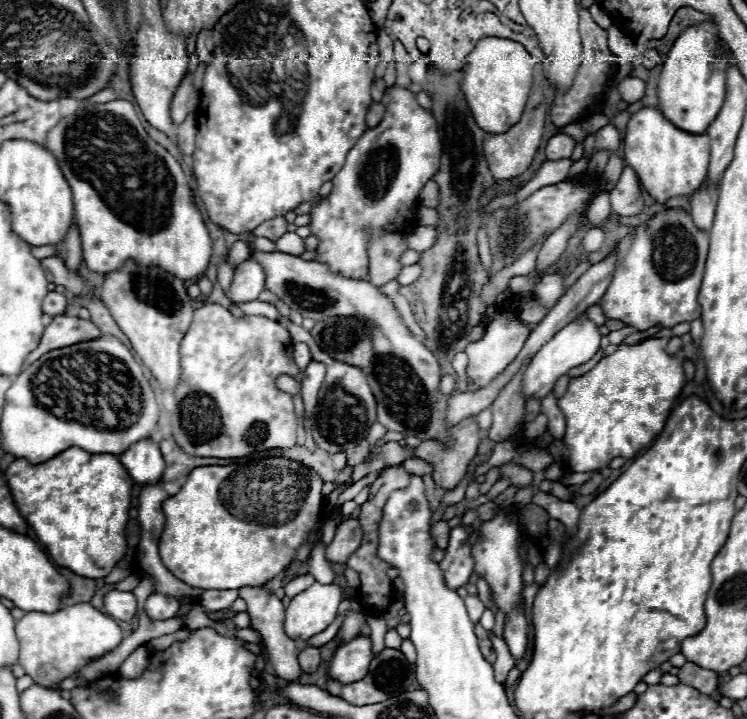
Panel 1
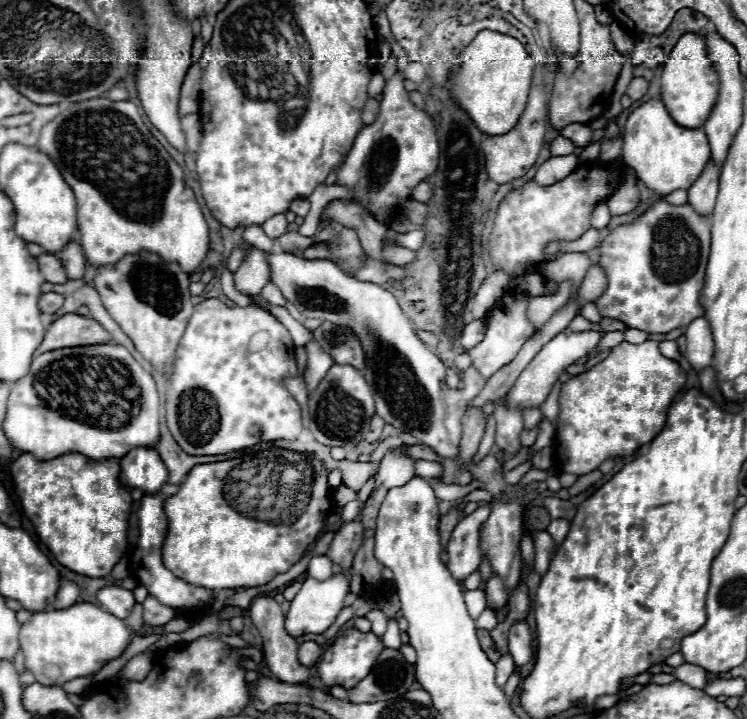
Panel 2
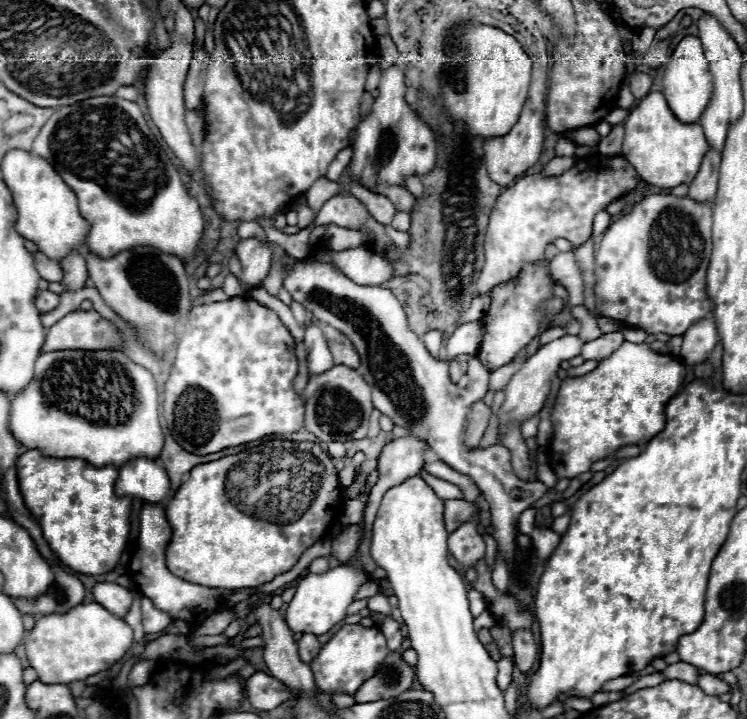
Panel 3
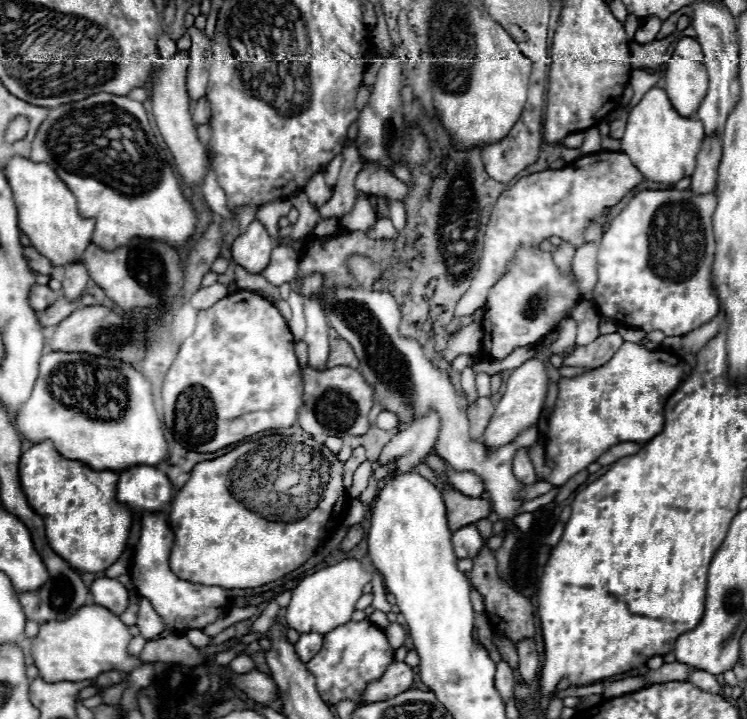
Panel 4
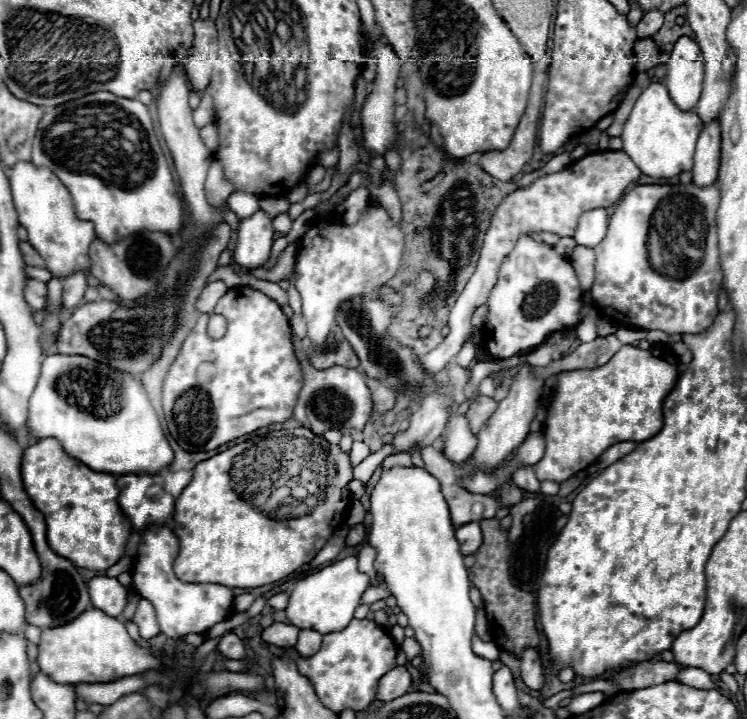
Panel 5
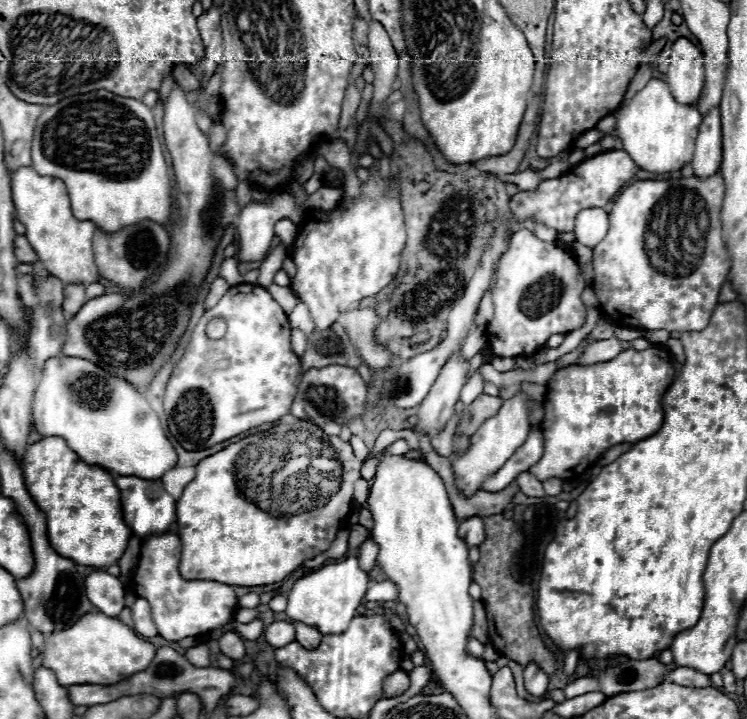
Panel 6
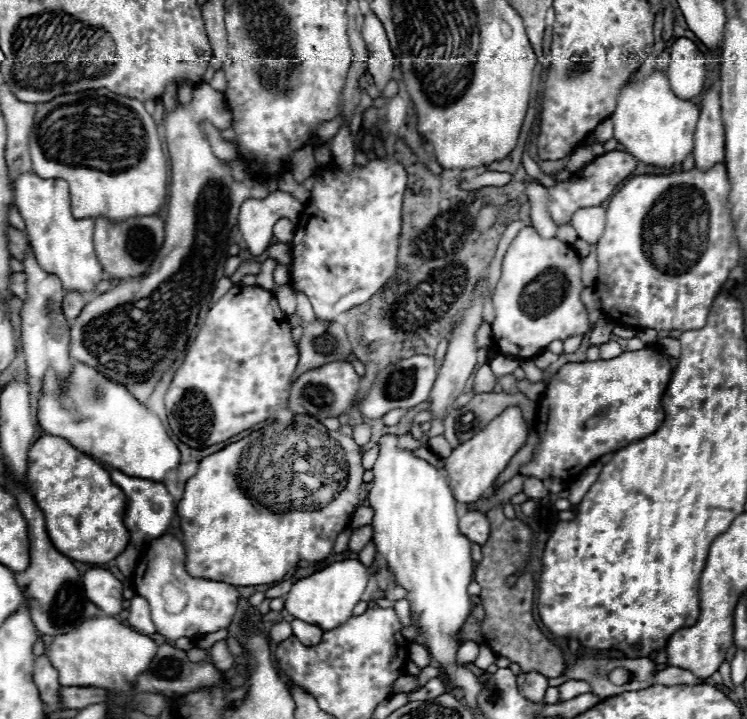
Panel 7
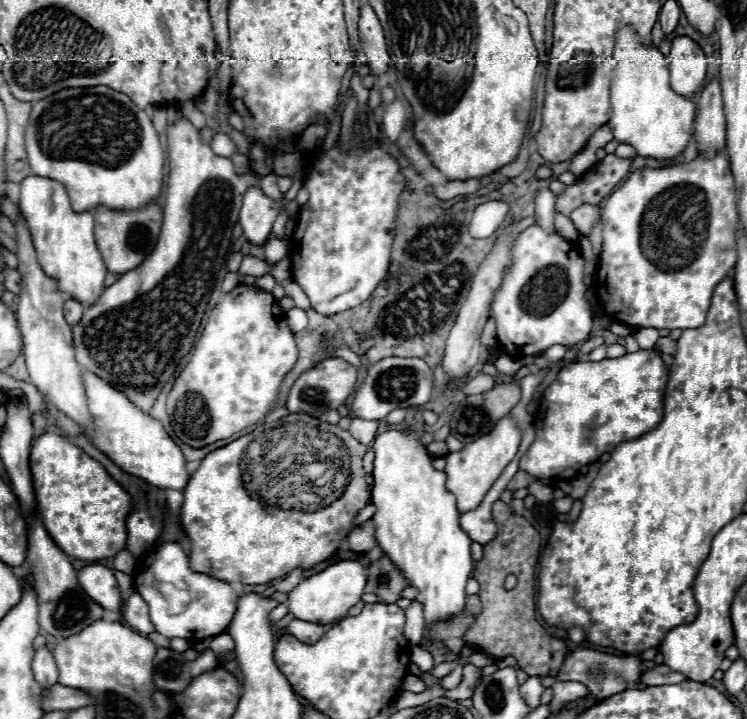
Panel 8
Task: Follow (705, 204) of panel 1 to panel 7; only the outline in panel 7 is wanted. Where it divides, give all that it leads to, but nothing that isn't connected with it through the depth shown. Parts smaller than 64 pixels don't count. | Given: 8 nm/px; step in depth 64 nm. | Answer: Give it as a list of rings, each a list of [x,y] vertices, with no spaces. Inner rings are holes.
[[[718,90],[704,92],[700,106],[700,120],[694,132],[694,162],[696,168],[708,170],[724,160],[724,124],[720,114]]]

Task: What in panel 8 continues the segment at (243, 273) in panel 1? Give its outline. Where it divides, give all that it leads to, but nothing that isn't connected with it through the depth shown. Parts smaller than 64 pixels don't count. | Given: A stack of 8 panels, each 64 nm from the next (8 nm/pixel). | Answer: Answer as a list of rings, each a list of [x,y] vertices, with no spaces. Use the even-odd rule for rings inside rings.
[[[250,188],[244,194],[240,210],[240,226],[252,246],[264,246],[272,234],[272,224],[280,214],[278,204],[262,190]]]

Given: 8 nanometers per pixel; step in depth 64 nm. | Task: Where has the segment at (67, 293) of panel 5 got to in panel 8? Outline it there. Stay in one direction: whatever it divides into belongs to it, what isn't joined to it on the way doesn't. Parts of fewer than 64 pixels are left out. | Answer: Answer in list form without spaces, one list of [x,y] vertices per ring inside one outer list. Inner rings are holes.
[[[68,298],[68,300],[64,302],[64,316],[66,316],[68,324],[76,324],[82,314],[84,314],[84,304],[80,304],[80,302],[74,300],[74,298]]]

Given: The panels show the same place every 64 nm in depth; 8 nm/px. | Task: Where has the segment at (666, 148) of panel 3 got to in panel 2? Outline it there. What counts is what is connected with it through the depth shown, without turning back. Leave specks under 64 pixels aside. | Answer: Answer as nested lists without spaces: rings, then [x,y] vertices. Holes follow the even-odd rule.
[[[648,100],[628,116],[624,126],[622,160],[626,166],[636,170],[638,180],[664,198],[674,190],[688,190],[700,178],[700,172],[710,160],[710,148],[702,130],[678,126],[660,100]]]

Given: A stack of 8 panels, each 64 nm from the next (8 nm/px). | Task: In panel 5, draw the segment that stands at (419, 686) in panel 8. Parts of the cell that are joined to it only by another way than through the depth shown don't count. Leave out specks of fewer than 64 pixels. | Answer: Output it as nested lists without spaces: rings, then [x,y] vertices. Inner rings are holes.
[[[396,666],[380,678],[374,700],[390,702],[390,700],[406,694],[410,690],[410,686],[412,686],[412,676],[410,676],[408,668],[406,666]]]

